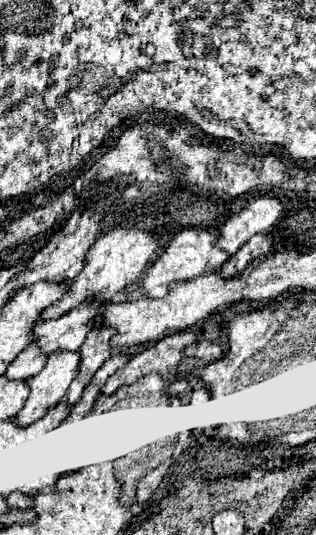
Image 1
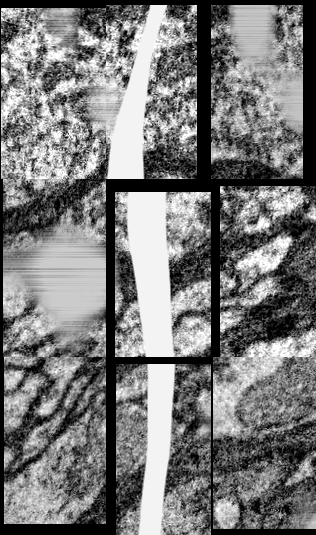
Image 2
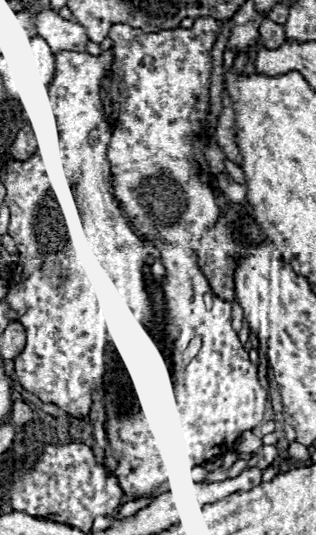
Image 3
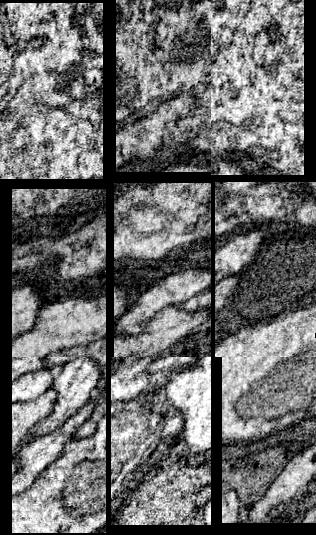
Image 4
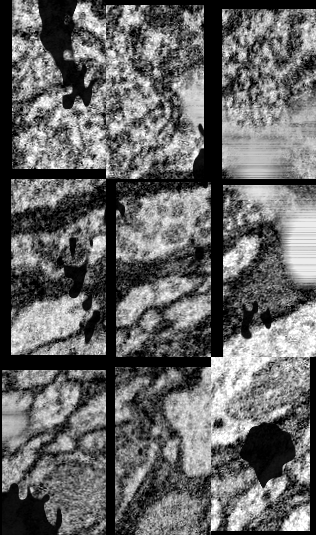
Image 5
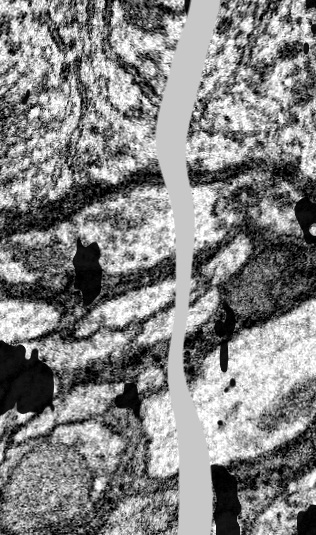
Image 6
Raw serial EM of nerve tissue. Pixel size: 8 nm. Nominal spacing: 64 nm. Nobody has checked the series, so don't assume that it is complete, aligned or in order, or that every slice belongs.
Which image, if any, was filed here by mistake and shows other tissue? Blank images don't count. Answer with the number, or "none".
3

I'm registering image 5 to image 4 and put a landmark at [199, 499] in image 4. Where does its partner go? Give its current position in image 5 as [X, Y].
[205, 515]

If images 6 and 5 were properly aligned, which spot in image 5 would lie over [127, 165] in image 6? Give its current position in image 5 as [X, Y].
[141, 169]

